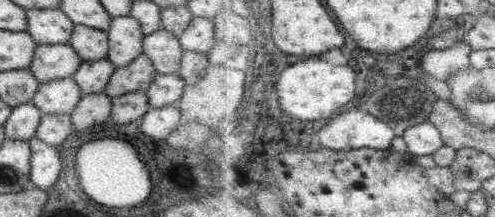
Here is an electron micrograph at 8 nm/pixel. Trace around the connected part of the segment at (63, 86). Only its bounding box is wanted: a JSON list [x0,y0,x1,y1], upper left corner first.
[31,77,83,115]

